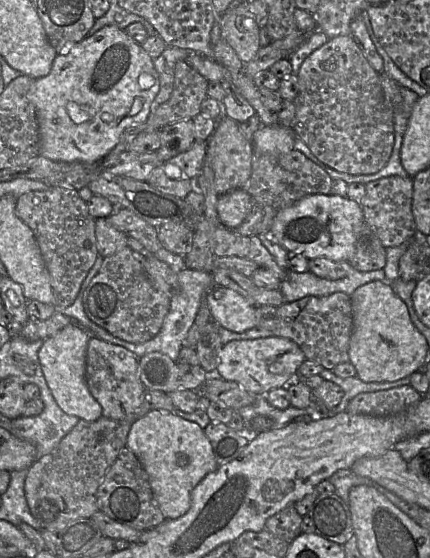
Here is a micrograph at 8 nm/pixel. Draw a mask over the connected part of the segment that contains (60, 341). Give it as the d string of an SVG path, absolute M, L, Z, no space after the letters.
M71 323L54 335L43 340L38 359L51 393L66 413L85 421L95 421L103 417L102 407L92 396L86 382L86 357L88 341L92 337L77 323Z

